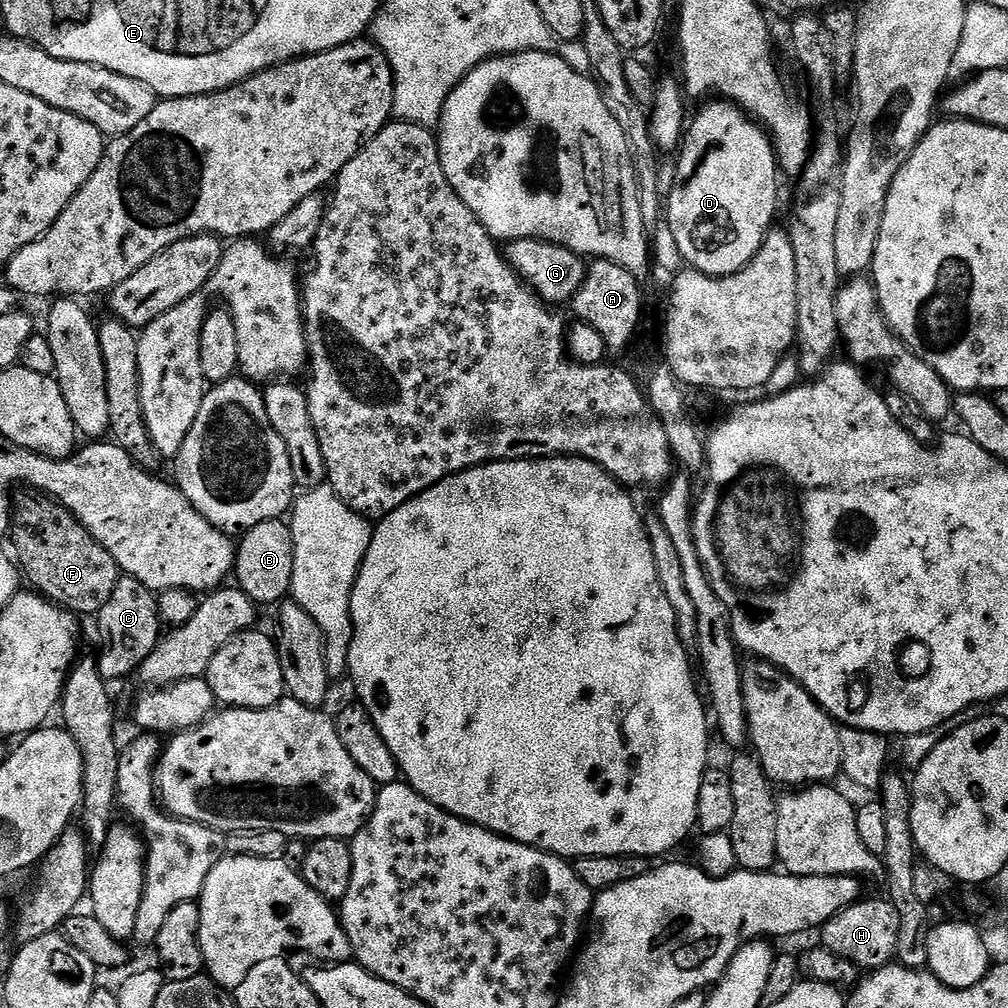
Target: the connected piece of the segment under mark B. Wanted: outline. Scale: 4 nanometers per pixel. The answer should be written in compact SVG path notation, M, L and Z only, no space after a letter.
M283 519L271 520L247 529L240 538L236 549L235 583L257 606L279 605L292 590L294 538L291 527Z

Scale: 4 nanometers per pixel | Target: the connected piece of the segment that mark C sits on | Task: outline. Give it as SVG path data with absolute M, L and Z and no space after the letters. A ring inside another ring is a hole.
M121 575L110 602L102 606L100 620L100 653L95 653L98 673L104 681L124 680L142 666L142 662L160 641L162 625L158 614L157 593L150 591L138 578Z

